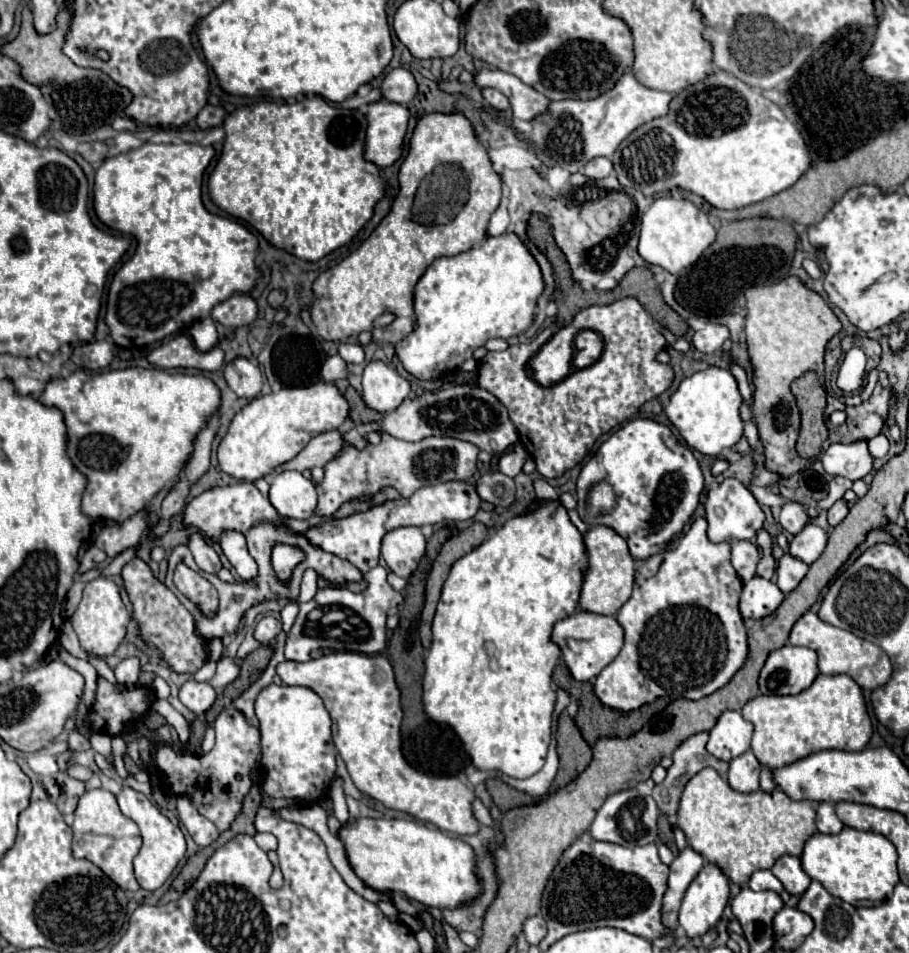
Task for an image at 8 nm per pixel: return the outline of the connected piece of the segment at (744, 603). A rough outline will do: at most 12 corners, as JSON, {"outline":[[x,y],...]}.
{"outline":[[755,575],[743,587],[743,619],[771,615],[785,595]]}

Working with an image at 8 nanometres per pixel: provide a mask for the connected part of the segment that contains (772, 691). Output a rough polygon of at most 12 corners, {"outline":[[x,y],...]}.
{"outline":[[783,645],[761,669],[763,695],[797,695],[817,675],[813,649]]}

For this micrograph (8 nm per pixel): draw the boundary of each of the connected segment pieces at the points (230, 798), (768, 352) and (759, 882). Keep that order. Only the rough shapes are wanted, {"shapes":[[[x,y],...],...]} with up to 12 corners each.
{"shapes":[[[225,707],[215,747],[159,745],[155,763],[219,831],[251,789],[257,729]],[[795,275],[747,291],[753,417],[765,467],[789,477],[799,411],[841,321]],[[769,869],[757,871],[749,883],[753,891],[781,893],[781,881]]]}

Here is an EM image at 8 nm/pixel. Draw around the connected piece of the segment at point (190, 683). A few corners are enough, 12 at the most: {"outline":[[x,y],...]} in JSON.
{"outline":[[187,679],[179,701],[195,715],[203,715],[215,701],[209,683]]}

